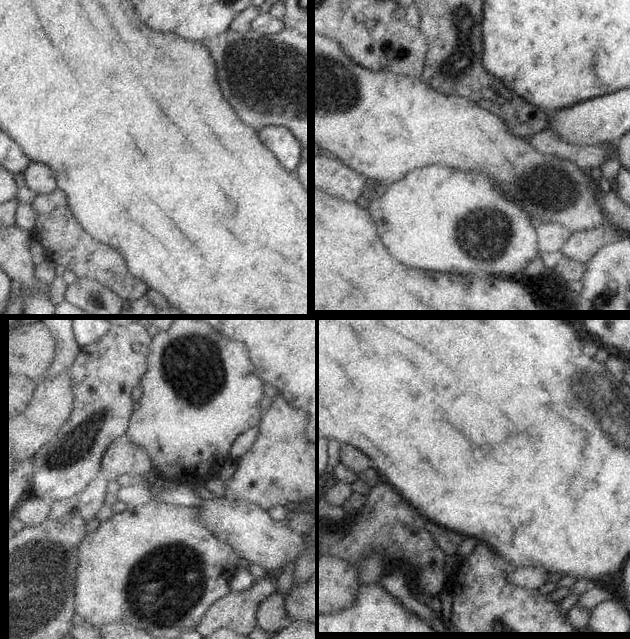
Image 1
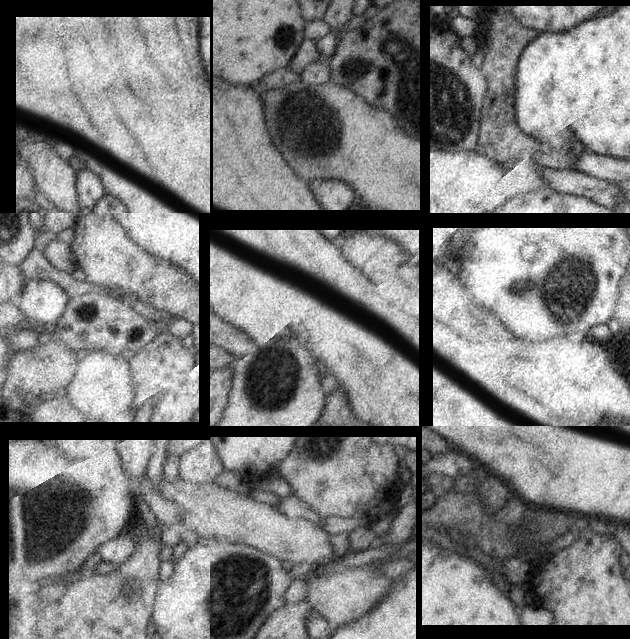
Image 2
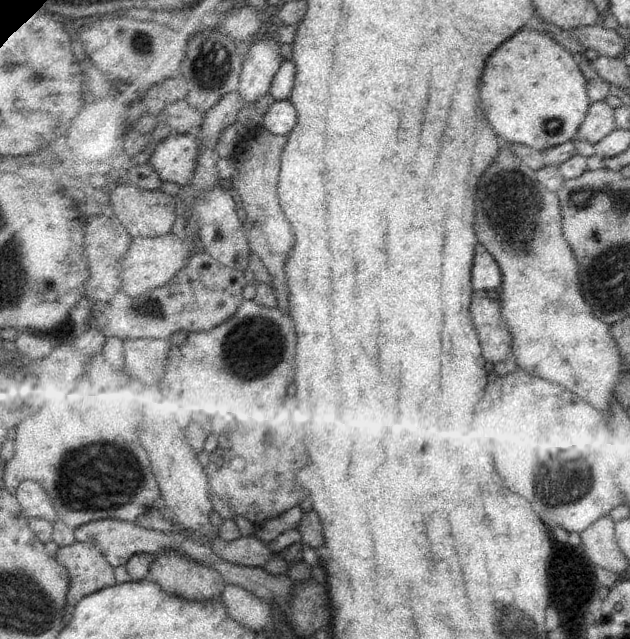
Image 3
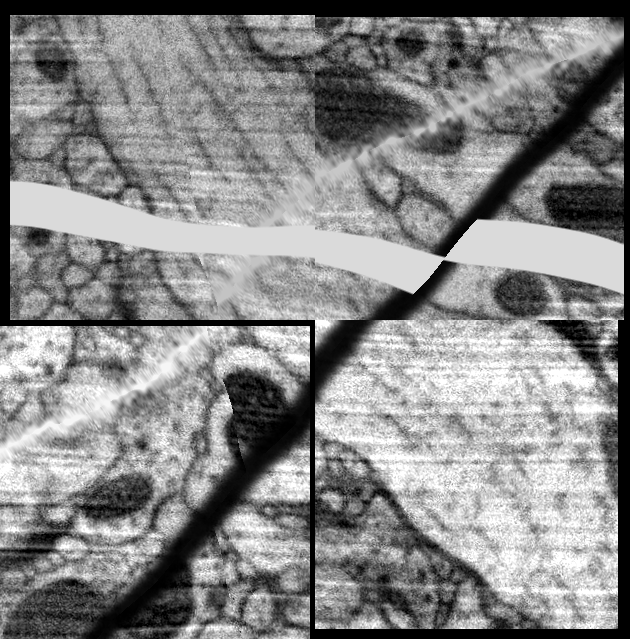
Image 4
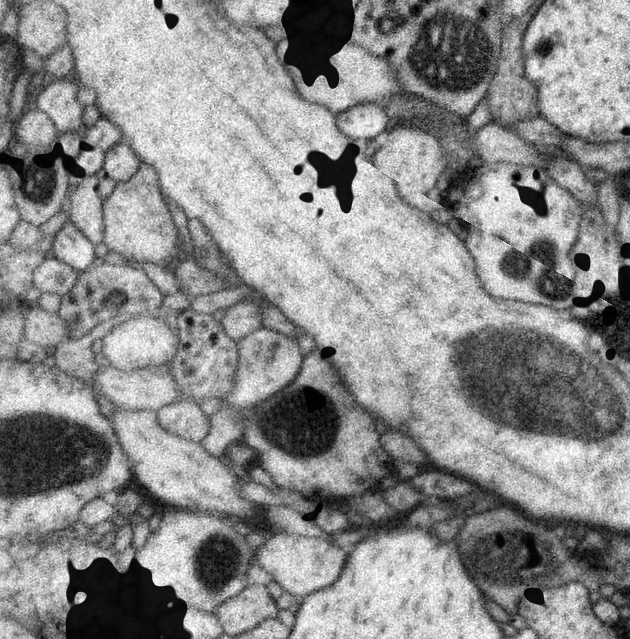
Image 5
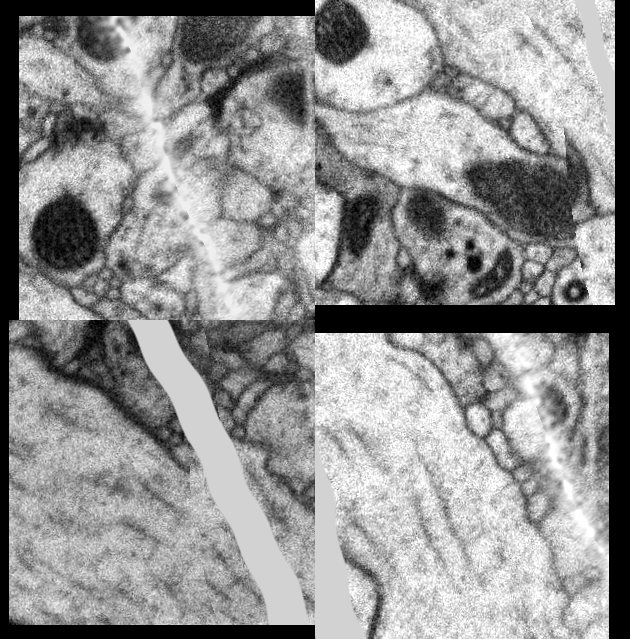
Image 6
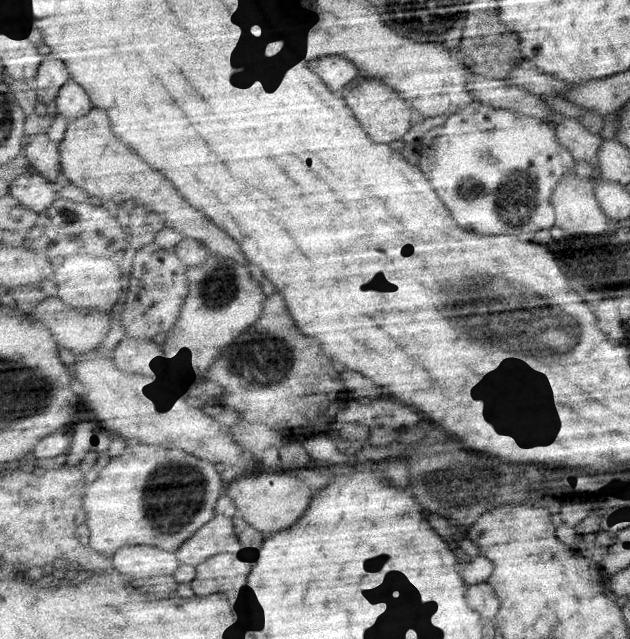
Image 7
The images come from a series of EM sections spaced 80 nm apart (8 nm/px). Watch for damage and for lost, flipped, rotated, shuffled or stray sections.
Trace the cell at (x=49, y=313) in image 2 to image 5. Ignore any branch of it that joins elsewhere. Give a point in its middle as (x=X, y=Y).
(x=71, y=244)

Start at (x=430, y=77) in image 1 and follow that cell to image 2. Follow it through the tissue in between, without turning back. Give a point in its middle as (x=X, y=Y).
(x=504, y=39)

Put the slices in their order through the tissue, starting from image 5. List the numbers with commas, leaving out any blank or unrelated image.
5, 7, 2, 3, 6, 1, 4

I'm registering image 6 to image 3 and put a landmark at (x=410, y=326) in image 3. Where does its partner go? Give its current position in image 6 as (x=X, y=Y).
(x=537, y=18)

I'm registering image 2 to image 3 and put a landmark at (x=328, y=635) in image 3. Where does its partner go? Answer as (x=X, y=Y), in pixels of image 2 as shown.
(x=513, y=512)

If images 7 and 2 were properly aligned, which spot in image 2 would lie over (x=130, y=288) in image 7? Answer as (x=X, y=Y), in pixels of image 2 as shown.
(x=149, y=384)

